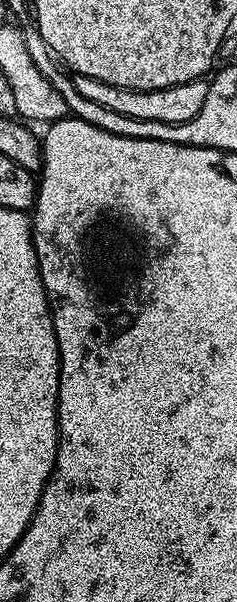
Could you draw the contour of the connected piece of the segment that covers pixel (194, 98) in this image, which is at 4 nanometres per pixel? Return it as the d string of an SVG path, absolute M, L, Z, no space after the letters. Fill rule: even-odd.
M34 23L23 24L21 29L26 38L26 46L29 48L38 70L47 70L47 74L63 74L63 78L67 78L67 82L71 82L71 90L76 90L79 98L87 98L87 102L95 102L95 106L100 106L102 110L111 110L111 114L131 118L131 122L152 120L159 122L159 126L191 126L191 122L195 122L195 118L199 118L199 114L203 114L202 105L206 103L208 95L208 81L204 79L159 90L119 89L89 77L73 75L55 53L47 49L38 27Z

